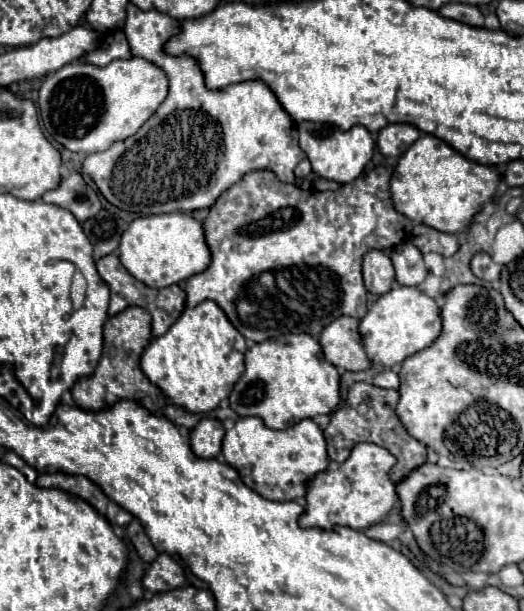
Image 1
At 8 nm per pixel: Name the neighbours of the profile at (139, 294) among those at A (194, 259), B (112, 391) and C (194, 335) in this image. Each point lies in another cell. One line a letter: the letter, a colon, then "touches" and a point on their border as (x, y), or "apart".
A: touches (140, 280)
B: touches (144, 310)
C: touches (170, 326)

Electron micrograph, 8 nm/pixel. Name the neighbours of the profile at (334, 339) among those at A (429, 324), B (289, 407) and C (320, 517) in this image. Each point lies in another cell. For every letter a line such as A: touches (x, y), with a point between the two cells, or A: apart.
A: touches (362, 345)
B: touches (324, 357)
C: apart

